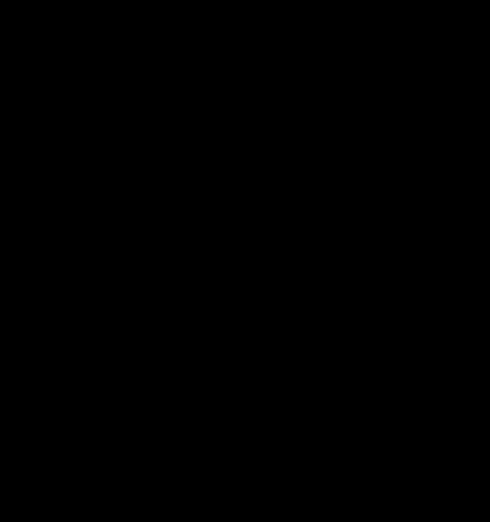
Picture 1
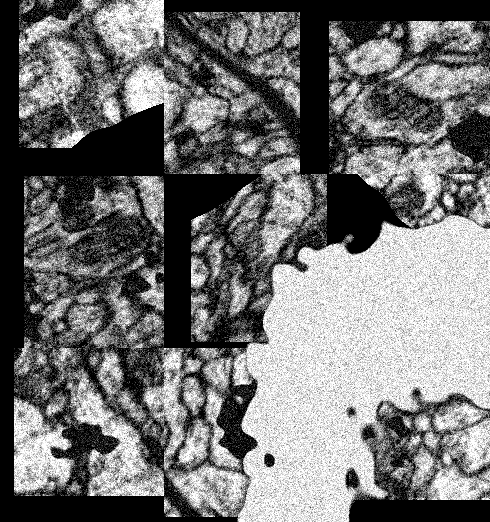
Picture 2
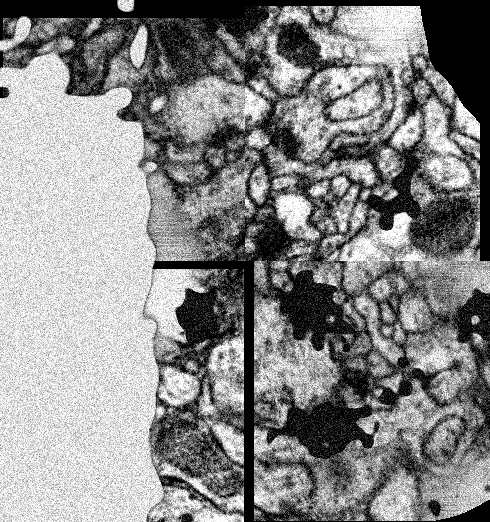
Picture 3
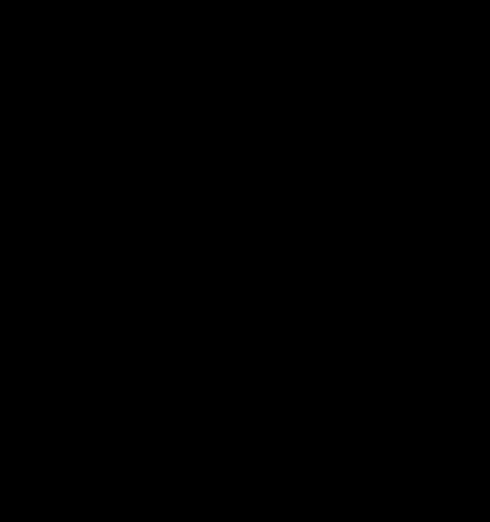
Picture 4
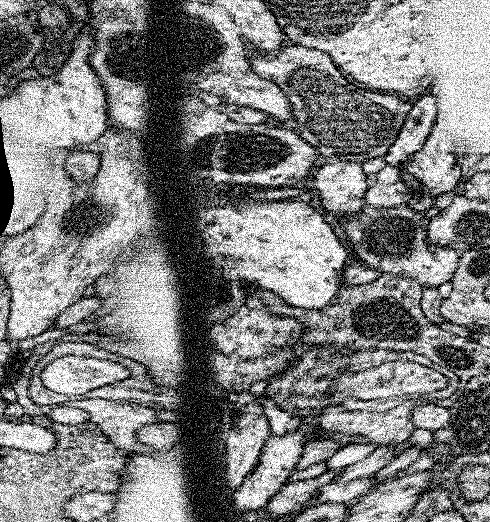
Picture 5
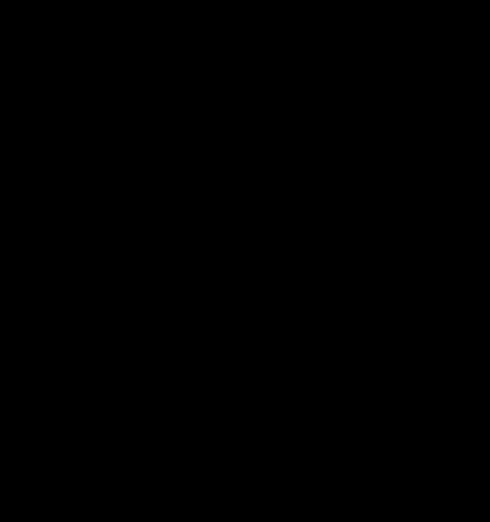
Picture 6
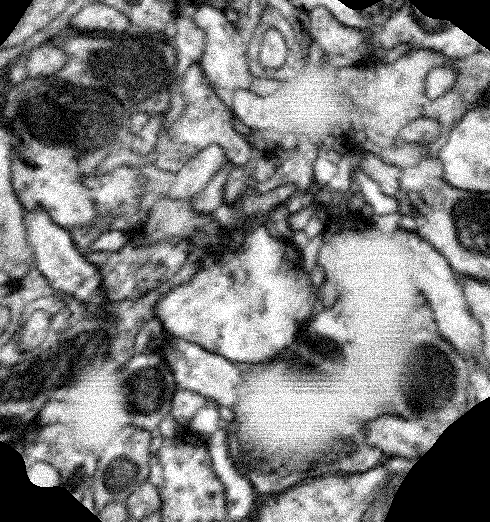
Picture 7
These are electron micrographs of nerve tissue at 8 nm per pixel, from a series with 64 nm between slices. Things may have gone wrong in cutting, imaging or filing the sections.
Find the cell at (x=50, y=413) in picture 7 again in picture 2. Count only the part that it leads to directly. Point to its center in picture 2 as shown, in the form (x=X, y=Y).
(x=84, y=319)

